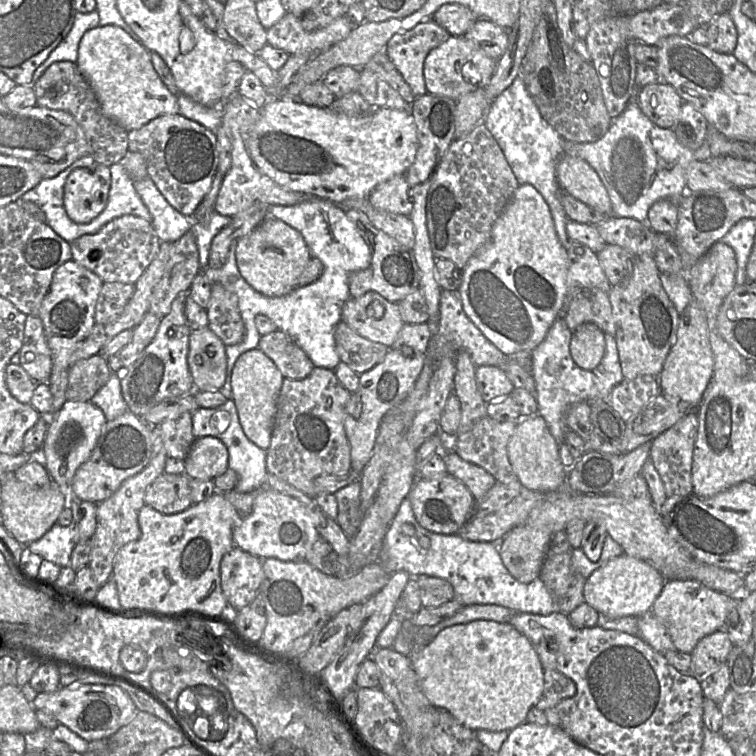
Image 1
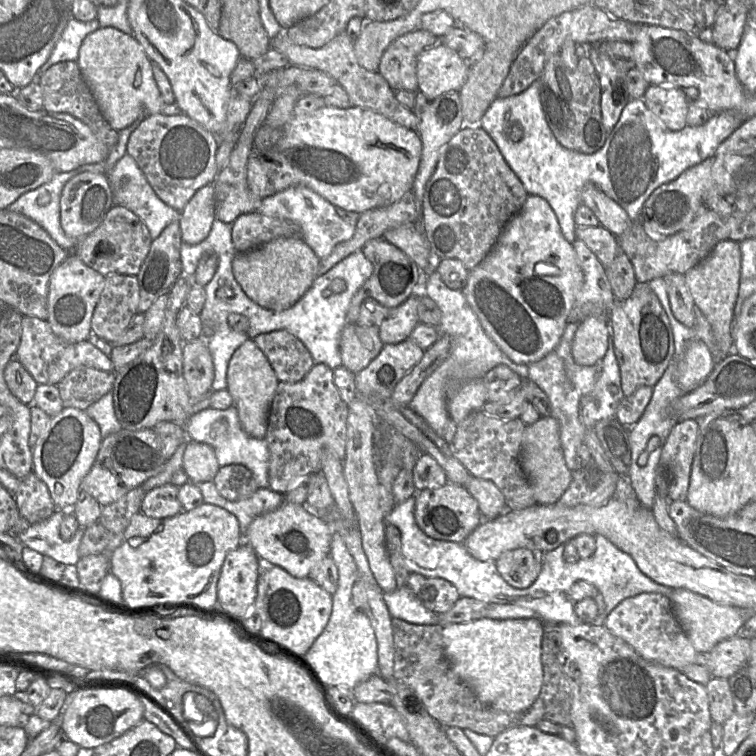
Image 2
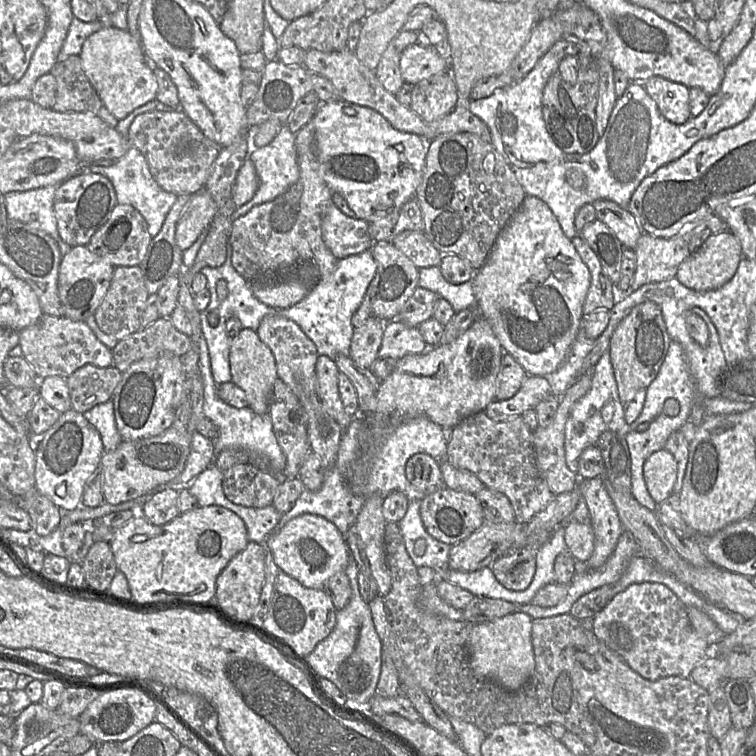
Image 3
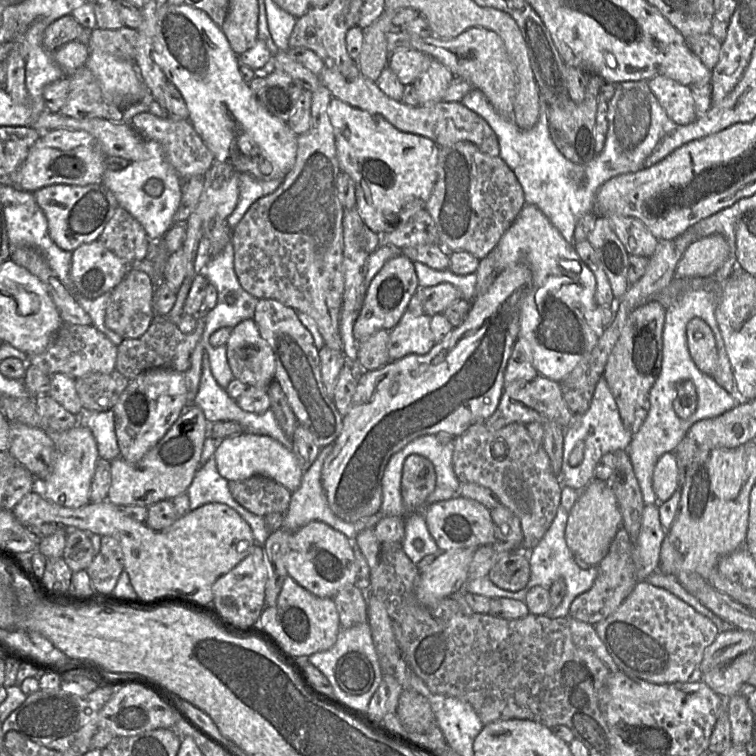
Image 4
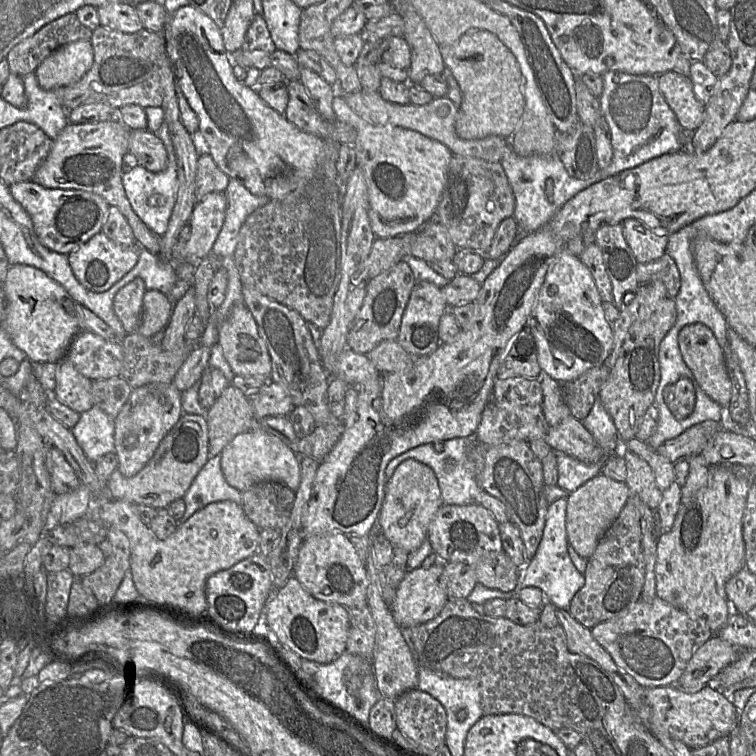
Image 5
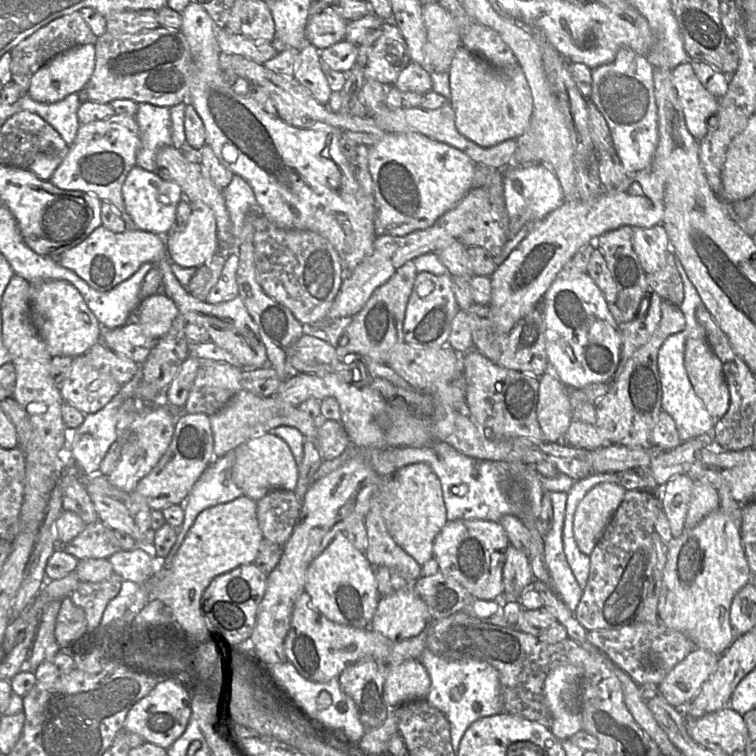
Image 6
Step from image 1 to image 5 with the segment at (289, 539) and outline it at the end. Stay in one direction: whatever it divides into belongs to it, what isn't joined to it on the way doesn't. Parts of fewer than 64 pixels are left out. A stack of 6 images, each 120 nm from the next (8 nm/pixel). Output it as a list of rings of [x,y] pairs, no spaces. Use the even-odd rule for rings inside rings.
[[[323,533],[306,537],[299,548],[293,576],[318,600],[344,607],[354,607],[366,601],[366,569],[345,533]]]

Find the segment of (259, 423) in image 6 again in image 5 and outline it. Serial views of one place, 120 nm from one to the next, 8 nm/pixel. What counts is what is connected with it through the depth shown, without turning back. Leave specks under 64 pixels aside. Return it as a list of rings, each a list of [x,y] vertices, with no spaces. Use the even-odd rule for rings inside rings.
[[[230,384],[207,412],[210,457],[221,454],[238,434],[259,425],[250,398]]]

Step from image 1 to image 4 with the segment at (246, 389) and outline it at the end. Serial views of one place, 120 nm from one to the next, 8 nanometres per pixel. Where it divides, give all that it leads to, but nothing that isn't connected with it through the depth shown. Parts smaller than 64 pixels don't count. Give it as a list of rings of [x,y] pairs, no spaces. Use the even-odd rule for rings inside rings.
[[[254,319],[243,320],[233,327],[225,346],[234,378],[257,388],[267,388],[274,380],[274,353],[260,336]]]

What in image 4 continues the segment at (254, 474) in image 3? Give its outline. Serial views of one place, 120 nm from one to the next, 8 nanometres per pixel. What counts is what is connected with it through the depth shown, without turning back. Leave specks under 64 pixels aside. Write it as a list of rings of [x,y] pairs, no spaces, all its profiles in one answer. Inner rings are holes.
[[[256,475],[228,481],[232,497],[249,512],[265,517],[269,513],[286,513],[291,492],[271,478]]]

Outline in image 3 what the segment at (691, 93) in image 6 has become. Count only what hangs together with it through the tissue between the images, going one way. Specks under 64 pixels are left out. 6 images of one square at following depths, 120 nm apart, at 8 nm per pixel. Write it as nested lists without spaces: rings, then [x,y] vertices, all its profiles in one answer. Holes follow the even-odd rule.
[[[654,76],[643,84],[660,113],[674,124],[684,124],[691,117],[690,91],[685,85]]]

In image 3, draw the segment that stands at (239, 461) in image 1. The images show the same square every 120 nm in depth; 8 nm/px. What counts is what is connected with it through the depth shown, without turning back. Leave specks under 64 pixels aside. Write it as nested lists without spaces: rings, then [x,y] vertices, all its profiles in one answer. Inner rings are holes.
[[[202,335],[197,343],[199,352],[199,368],[203,381],[204,403],[203,415],[211,420],[219,429],[217,438],[213,439],[215,456],[225,449],[239,449],[248,451],[259,456],[266,467],[276,477],[281,477],[285,468],[286,459],[275,437],[270,415],[267,413],[256,414],[251,408],[235,408],[228,402],[221,400],[217,395],[217,385],[214,382],[207,342]]]

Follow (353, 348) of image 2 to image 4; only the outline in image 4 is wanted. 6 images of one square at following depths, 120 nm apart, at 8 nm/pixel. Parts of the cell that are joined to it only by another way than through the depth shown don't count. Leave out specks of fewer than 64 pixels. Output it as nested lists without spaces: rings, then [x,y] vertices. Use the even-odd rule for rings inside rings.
[[[379,330],[365,341],[357,343],[357,364],[365,371],[379,369],[390,362],[389,331]]]

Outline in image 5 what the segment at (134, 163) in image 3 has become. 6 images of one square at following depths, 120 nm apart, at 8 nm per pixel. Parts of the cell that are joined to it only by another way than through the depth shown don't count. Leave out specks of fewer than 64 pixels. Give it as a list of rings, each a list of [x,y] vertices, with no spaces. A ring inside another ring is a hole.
[[[163,121],[161,127],[154,134],[161,139],[165,146],[168,157],[166,168],[161,172],[151,172],[145,167],[137,165],[129,172],[123,173],[122,183],[133,211],[150,230],[161,237],[168,228],[176,201],[177,163],[167,123]]]

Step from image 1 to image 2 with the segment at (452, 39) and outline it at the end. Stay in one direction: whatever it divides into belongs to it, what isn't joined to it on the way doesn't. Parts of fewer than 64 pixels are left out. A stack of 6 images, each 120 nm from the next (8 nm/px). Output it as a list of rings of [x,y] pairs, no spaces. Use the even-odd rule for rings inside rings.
[[[441,41],[417,59],[418,90],[429,99],[459,91],[466,82],[470,62]]]

